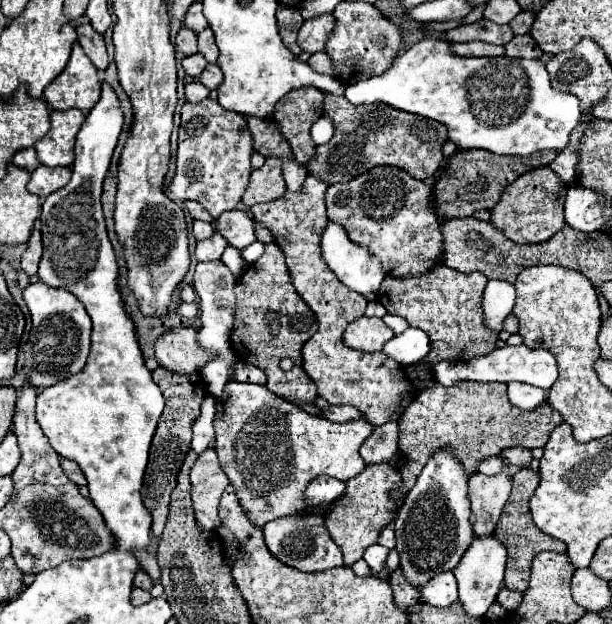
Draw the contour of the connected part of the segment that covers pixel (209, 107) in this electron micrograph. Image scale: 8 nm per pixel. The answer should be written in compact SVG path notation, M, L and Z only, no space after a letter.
M214 99L202 103L182 105L182 125L178 135L178 157L176 175L170 185L172 193L180 201L198 201L208 213L224 213L234 209L250 179L250 157L252 157L252 135L242 115L224 109Z

